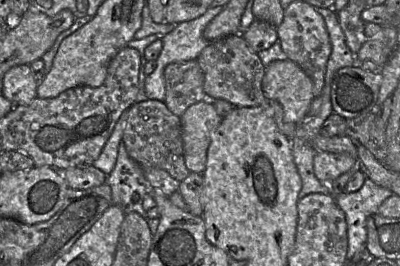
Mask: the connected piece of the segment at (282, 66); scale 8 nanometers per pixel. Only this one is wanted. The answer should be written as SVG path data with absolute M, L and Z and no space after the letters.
M276 60L266 66L262 79L264 95L280 104L284 121L301 123L313 101L313 81L295 62Z

